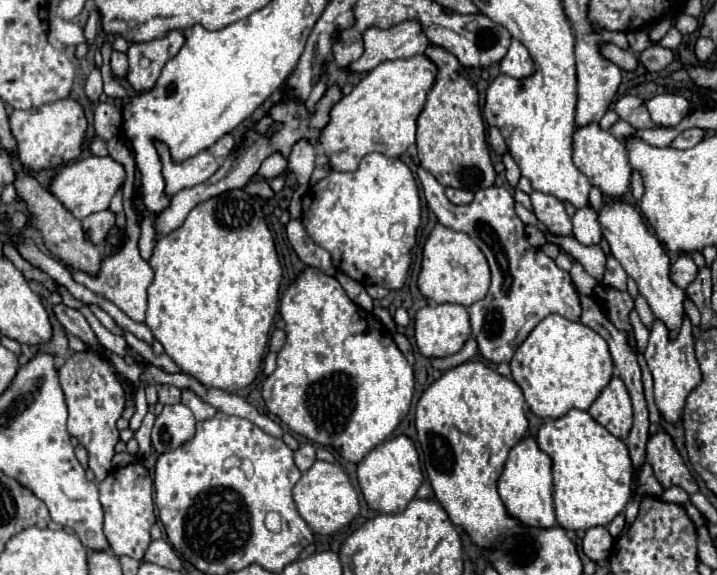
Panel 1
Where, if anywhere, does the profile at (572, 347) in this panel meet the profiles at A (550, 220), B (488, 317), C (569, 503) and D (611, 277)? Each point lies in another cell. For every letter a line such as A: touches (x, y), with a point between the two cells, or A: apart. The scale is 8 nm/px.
A: apart
B: touches (537, 324)
C: touches (566, 413)
D: apart

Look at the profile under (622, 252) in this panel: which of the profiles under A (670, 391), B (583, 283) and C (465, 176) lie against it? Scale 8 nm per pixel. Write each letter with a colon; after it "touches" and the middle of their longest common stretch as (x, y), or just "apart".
A: touches (669, 328)
B: apart
C: apart

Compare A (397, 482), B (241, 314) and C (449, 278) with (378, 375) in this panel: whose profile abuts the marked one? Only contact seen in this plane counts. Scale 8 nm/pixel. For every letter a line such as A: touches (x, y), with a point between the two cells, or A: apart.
A: touches (373, 448)
B: touches (279, 302)
C: apart

